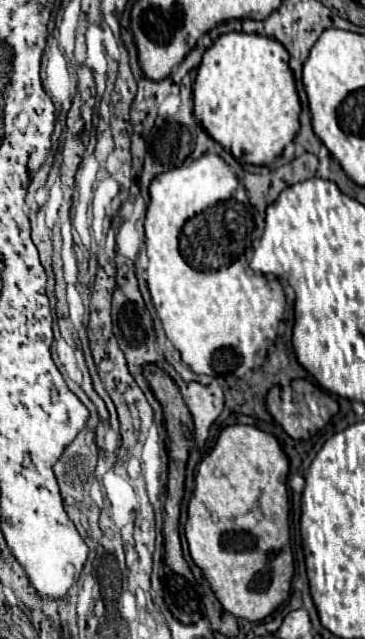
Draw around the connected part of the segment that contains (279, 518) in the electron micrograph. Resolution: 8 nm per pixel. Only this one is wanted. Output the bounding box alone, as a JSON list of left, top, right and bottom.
[186,426,294,620]

